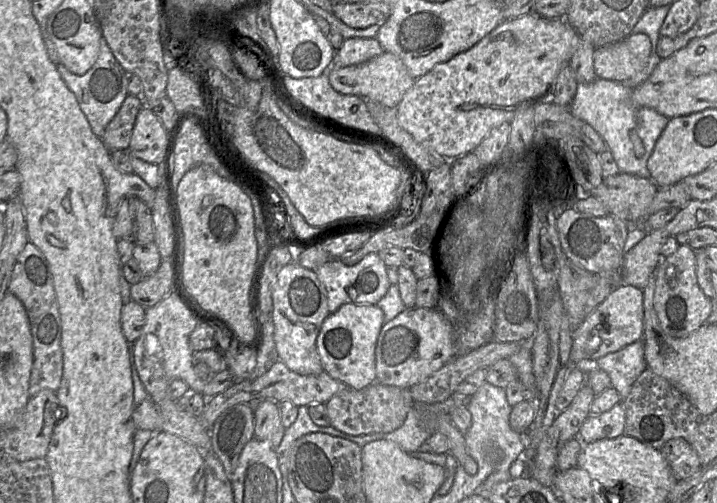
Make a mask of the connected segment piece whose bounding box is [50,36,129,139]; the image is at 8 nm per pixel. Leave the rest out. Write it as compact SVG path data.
M105 38L100 39L100 53L95 64L81 76L71 73L57 58L55 53L50 53L51 61L56 65L67 87L74 93L78 104L86 116L93 133L103 138L105 129L120 110L122 103L129 95L125 71L114 57Z

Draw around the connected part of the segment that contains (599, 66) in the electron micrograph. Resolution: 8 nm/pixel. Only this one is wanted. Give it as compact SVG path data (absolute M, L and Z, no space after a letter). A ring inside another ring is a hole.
M630 34L619 42L595 48L594 72L597 78L624 82L647 65L651 42L645 34Z

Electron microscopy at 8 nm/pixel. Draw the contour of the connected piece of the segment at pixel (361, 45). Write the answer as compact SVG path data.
M348 38L335 51L331 68L344 68L361 64L384 52L376 38Z

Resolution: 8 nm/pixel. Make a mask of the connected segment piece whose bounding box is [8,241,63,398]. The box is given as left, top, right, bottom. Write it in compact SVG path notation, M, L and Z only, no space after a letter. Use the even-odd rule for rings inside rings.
M30 241L20 252L8 285L8 292L15 295L26 309L33 337L33 366L30 377L30 398L42 390L57 392L63 375L61 348L61 318L54 289L51 267L43 253Z

